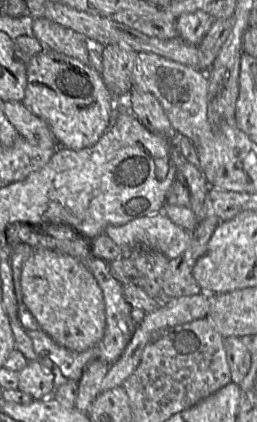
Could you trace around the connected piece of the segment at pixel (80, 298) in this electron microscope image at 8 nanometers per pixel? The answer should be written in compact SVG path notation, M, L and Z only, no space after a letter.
M34 248L21 272L23 302L57 344L83 352L103 338L106 314L103 293L93 274L77 259L51 249Z

